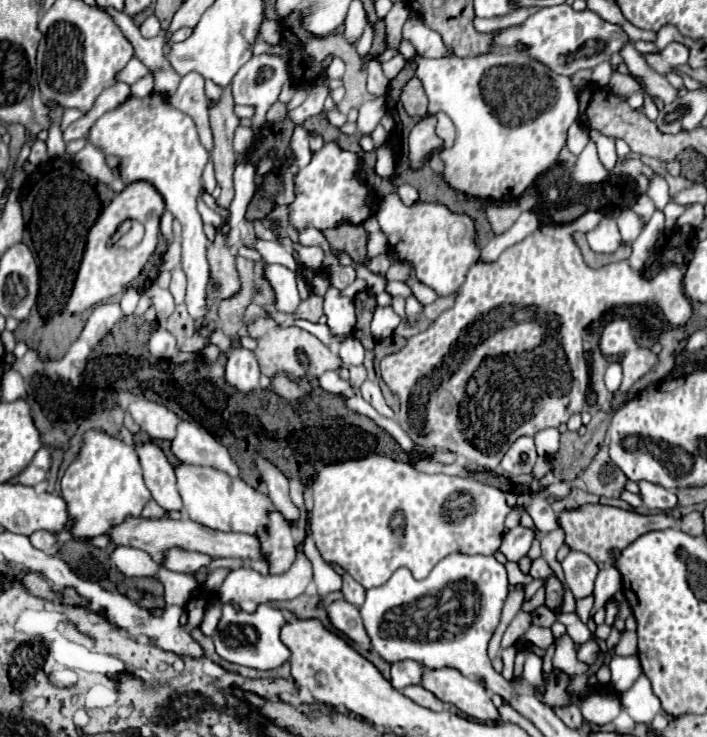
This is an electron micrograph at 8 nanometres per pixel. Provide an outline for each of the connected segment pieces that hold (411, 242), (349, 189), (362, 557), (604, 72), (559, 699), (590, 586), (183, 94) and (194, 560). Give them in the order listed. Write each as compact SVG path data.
M396 193L386 195L376 211L376 219L380 223L380 229L386 233L388 243L392 247L392 251L396 251L398 257L404 257L404 261L414 263L416 267L416 277L432 287L436 291L438 297L448 297L452 295L460 283L464 281L466 271L476 263L476 259L480 257L480 251L474 245L474 221L468 215L456 215L452 213L448 207L444 205L434 205L434 203L424 203L424 201L416 201L414 205L404 205L400 201L400 197Z
M326 143L324 149L312 157L312 163L306 169L298 171L296 177L298 195L292 207L286 209L282 205L276 205L276 209L268 217L278 223L290 221L296 229L312 225L320 231L336 227L342 221L350 221L354 225L366 221L372 213L368 207L368 187L356 181L356 171L358 171L358 159L354 153L338 149L336 143Z
M384 455L326 465L316 475L312 493L312 537L320 555L324 561L334 561L346 569L364 589L384 585L400 567L408 567L416 579L424 579L440 559L456 549L472 555L494 555L502 543L504 521L510 513L506 495L492 485L470 477L428 475L416 471L410 463L394 461Z
M600 63L592 69L592 83L598 85L598 87L606 87L608 79L610 79L610 73L612 73L612 67L610 63Z
M554 671L554 675L550 675L550 677L544 677L546 681L548 681L548 685L546 685L546 695L544 697L540 697L546 705L550 705L550 707L556 707L556 705L568 705L570 703L570 697L566 695L566 691L564 691L564 683L566 683L566 675L564 673L558 673L558 671Z
M570 551L561 562L561 566L564 569L566 583L572 589L576 599L586 597L594 591L598 565L588 555L580 551Z
M200 73L184 75L176 93L170 97L170 101L176 109L180 109L182 113L186 113L194 119L202 145L208 151L212 151L214 137L212 137L212 129L208 125L208 97L204 93L204 77L200 77Z
M170 549L166 553L164 567L170 571L178 573L190 573L196 575L202 567L208 567L212 563L212 557L204 553L192 553L192 551L182 551L182 549Z

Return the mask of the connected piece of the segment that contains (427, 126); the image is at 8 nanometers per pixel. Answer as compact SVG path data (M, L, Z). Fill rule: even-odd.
M434 117L422 119L410 133L410 161L412 167L420 167L424 159L442 145L442 139L434 133Z

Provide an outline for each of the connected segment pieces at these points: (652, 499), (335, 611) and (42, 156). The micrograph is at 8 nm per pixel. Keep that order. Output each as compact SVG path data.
M640 481L640 497L642 497L642 503L650 509L672 509L676 507L678 499L674 495L674 491L668 491L668 489L660 489L658 485L652 485L648 481Z
M334 601L326 609L328 609L328 615L338 631L342 631L354 643L370 647L370 637L364 629L360 609L356 605L352 605L348 601Z
M34 138L34 145L31 147L29 161L39 166L49 160L46 143Z

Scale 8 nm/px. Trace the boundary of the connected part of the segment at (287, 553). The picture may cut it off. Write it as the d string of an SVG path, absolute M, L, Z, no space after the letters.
M274 511L270 513L270 525L266 529L266 535L258 535L262 551L268 553L270 561L270 573L284 573L290 569L292 561L296 559L294 539L288 523L284 521L282 513Z

